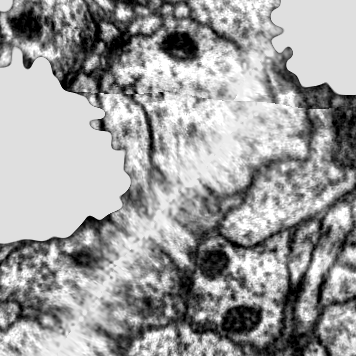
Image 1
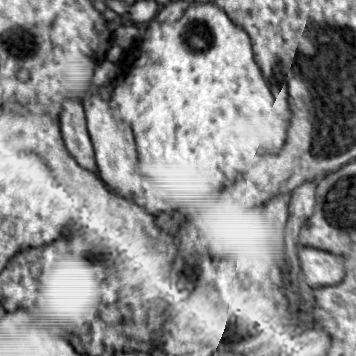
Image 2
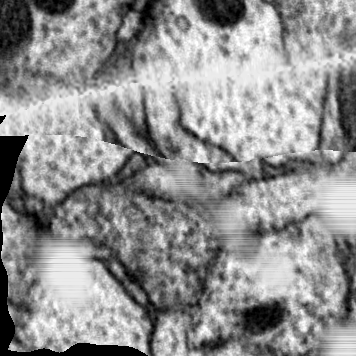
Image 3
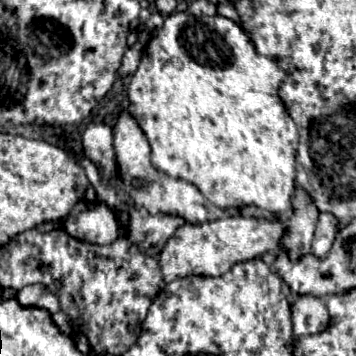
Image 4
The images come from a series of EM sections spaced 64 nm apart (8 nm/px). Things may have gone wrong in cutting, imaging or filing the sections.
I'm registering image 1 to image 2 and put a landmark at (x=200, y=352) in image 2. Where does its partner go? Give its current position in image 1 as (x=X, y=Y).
(x=214, y=316)

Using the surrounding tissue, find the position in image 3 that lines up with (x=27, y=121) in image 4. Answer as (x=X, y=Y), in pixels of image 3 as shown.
(x=29, y=73)

